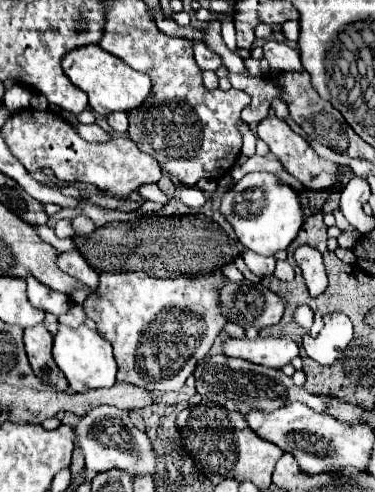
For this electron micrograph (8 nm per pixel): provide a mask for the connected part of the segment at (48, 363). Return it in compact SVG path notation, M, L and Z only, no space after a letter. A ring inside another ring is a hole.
M43 323L25 329L25 349L35 375L47 383L53 383L59 391L63 391L69 389L69 385L61 369L57 369L55 359L51 357L51 345L53 345L53 337Z

